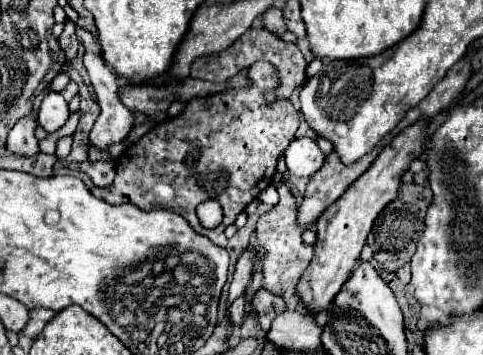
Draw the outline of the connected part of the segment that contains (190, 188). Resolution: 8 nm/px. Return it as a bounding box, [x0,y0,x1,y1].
[90,62,300,248]

